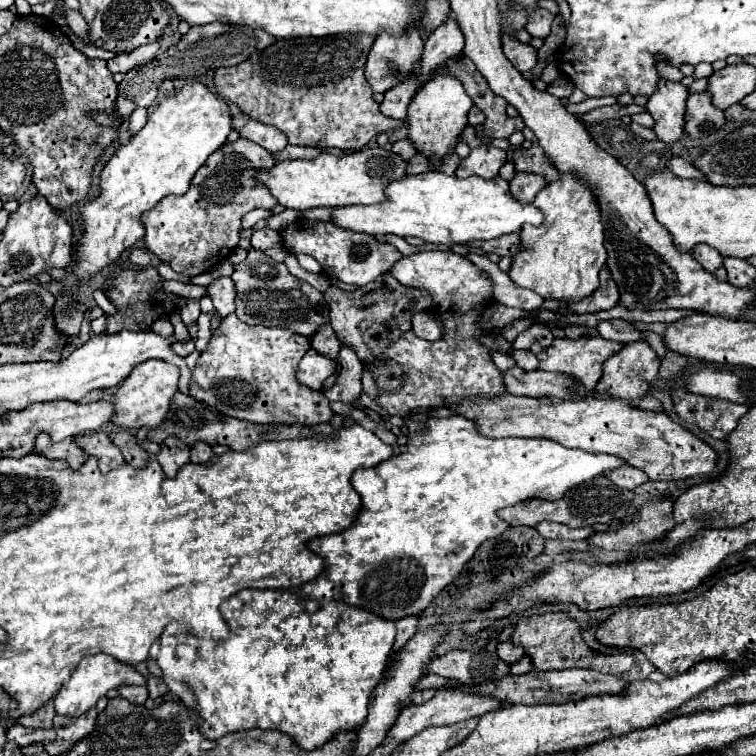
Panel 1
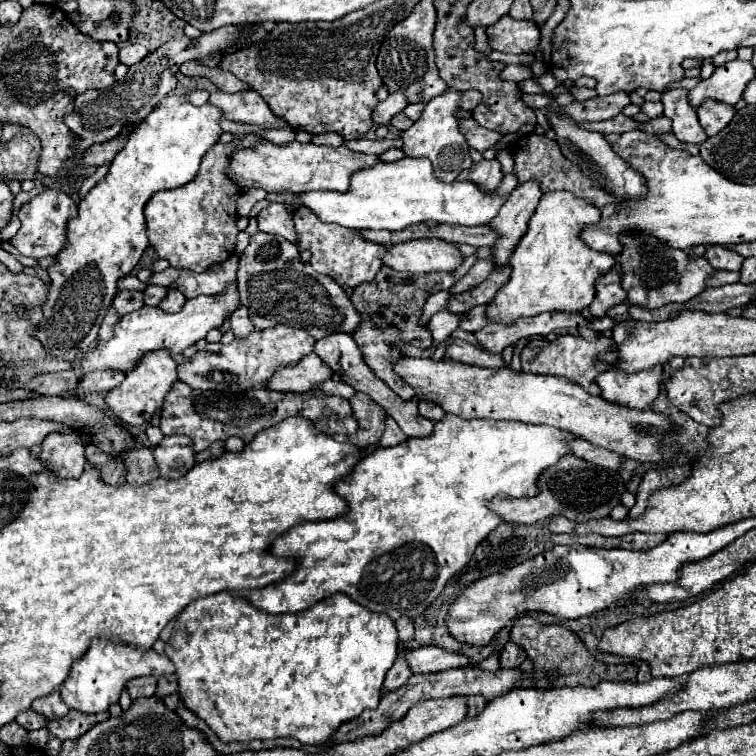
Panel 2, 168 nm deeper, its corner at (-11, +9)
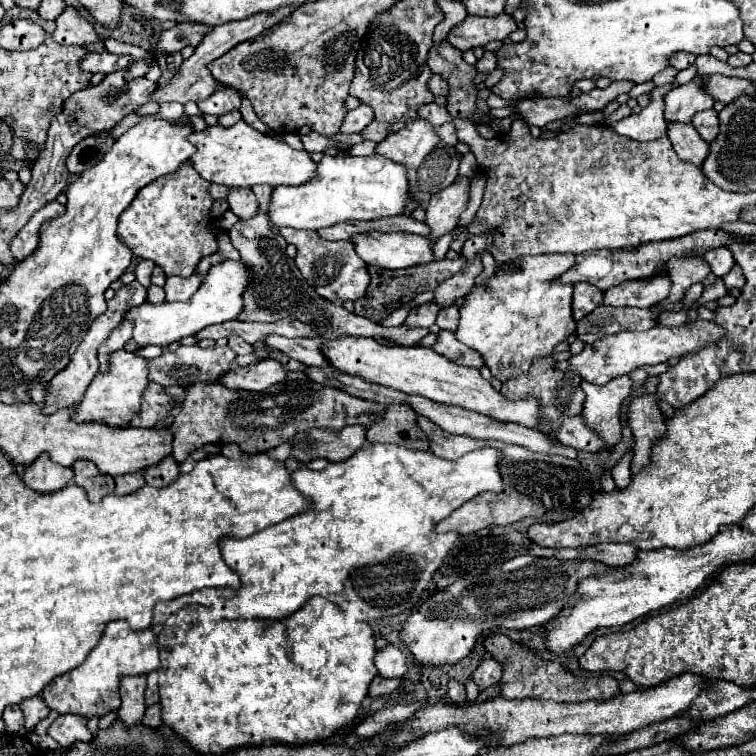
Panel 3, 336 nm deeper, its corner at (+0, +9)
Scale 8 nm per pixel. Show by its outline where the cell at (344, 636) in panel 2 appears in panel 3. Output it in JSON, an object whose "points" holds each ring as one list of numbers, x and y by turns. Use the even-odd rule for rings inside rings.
{"points":[[311,598,305,606,301,606,295,614,283,618,283,620,213,620,209,616,197,616,197,606,187,606,181,608,175,614,169,614,163,630,157,636,157,646,159,646,159,658,161,658,161,668,159,668,159,696,161,696,161,708,163,708,163,722,171,726,177,734,181,734,197,752,201,754,221,754,237,746,247,746,247,744,263,744,263,742,285,742,285,744,305,744,305,742,315,742,329,738,335,734,339,728,345,728,353,724,363,700,367,698,369,682,377,676,377,668,373,666,373,658,377,654,375,646,375,632,367,622,353,620,345,616,345,612,325,600,325,598]]}

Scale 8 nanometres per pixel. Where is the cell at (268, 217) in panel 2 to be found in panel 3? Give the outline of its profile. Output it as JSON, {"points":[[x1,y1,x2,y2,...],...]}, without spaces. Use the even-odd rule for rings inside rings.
{"points":[[231,188,227,202,229,202,229,208,239,216,239,220,255,218,259,212,259,202,251,188]]}

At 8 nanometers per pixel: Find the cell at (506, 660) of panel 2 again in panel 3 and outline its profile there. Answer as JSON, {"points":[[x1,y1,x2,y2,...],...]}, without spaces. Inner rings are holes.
{"points":[[487,656,479,666,477,666,477,670,473,672,473,680,479,684,479,688,483,690,483,688,489,688,489,686,493,686,495,682,499,682,501,680,501,674,503,674,503,666,495,660,495,658,491,658,491,656]]}

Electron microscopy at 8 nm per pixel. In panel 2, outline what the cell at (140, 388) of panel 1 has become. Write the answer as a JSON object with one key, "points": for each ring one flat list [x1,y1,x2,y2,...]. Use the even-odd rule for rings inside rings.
{"points":[[156,350,152,354,144,354,140,358,138,366,134,366,126,374,124,382,106,394,104,400,106,400,108,408,128,426,142,426,142,422,150,422,152,414,162,408,162,402,164,402,168,390,176,382,176,368,178,368,178,364,172,360,168,350]]}

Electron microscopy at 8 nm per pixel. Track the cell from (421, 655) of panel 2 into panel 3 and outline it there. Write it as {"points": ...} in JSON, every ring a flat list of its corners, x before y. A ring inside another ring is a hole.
{"points":[[389,644,387,648,377,652,375,666,379,670,379,676,383,676,383,678,403,678,405,670,407,670,405,652]]}

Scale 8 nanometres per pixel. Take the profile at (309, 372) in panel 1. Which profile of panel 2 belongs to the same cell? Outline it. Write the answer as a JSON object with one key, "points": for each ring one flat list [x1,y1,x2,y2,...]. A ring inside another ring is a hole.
{"points":[[310,352,294,366,278,368,266,386,280,392,310,392,314,384,320,384,328,378,332,378,332,370,328,370,328,366,324,366,324,362,320,362,320,358]]}

